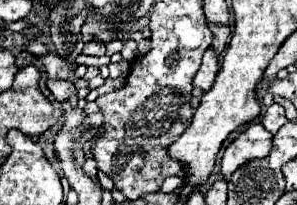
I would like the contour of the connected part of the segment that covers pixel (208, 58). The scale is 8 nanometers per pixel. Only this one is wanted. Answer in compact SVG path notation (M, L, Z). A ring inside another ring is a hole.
M207 48L205 54L203 54L203 64L201 64L201 68L199 68L199 72L193 80L193 86L207 92L213 86L213 80L217 76L217 72L219 72L219 56L213 48Z

